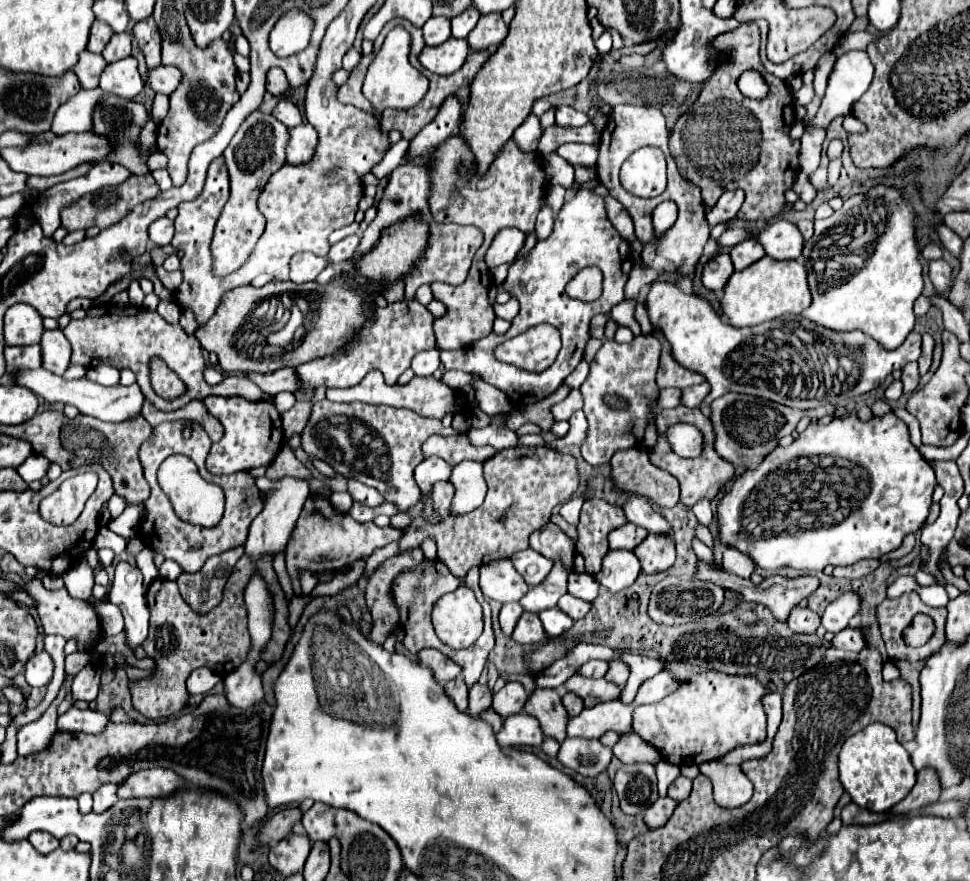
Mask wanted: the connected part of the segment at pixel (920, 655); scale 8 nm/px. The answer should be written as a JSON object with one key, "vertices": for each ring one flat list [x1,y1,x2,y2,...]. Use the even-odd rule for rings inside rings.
{"vertices":[[906,592,906,594,902,594,902,596,894,598,894,600,884,600,884,602,876,608,876,618,878,618,882,638,884,638,884,642,886,642,888,658,890,658,890,660,910,660,910,662,914,662,914,660,926,660,926,658,930,658,932,654,936,654,936,652,940,650,940,646,944,644,944,640,946,640,946,638,944,638,944,618,946,618,946,614,948,614,946,608,930,608,930,606,926,606,916,592],[918,612,928,614,928,616,934,618,934,622,936,622,936,632,934,632,934,636,930,638,930,642,928,642,924,648,910,648,910,646,904,642,904,638,902,638,902,630,912,622,912,616,918,614]]}

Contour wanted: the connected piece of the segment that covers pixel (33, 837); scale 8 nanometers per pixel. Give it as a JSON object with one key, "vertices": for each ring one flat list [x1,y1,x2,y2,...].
{"vertices":[[32,832,28,836,28,840,40,854,48,854,48,852,52,852,52,850,56,850,60,846,60,842,48,832]]}

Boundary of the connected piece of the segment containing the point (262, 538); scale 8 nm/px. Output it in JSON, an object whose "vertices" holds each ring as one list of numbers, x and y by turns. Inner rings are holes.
{"vertices":[[262,476,262,478,256,478,255,483,262,492,274,490,272,496,268,496,264,500,264,510,252,522,248,540,244,542,244,554,248,554,254,562,258,562,264,556,276,556,278,552,286,550,288,542,292,540,294,526,296,526,296,520,300,516,302,504,310,496,310,490,308,490,308,482,306,480,298,480,298,478,282,478,282,480,274,482,274,480,268,480,266,476]]}

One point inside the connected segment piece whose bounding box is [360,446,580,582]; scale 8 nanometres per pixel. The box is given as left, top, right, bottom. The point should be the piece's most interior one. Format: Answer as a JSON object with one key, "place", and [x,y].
{"place":[524,484]}

